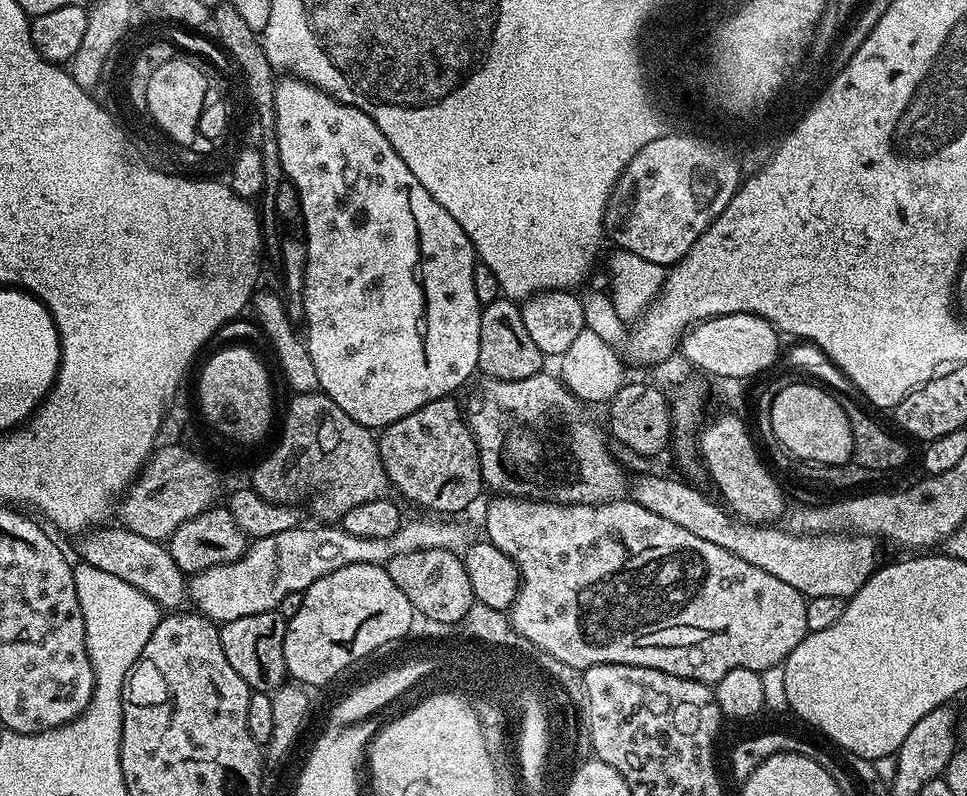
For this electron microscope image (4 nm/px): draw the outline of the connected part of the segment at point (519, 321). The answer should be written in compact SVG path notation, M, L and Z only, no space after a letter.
M499 298L480 309L477 369L489 380L521 380L538 374L545 367L546 357L530 338L523 321L521 305L515 300Z

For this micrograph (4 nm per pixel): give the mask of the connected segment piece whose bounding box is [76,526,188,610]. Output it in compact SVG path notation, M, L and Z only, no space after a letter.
M101 526L91 529L79 537L80 545L76 552L79 559L98 570L106 570L106 574L114 574L114 578L122 578L122 582L130 582L130 586L142 590L164 610L176 610L187 601L187 577L181 570L167 547L161 542L134 534L123 526Z

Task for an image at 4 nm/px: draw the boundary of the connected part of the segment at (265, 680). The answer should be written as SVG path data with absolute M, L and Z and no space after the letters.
M276 610L262 614L246 614L246 618L234 618L223 621L220 628L220 641L222 650L226 654L226 662L234 666L234 670L248 683L252 692L267 692L269 694L281 688L288 676L288 667L284 661L284 630L286 621Z

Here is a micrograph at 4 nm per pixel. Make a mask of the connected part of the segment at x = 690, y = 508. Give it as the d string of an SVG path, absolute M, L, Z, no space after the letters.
M640 476L630 488L631 499L637 504L654 510L661 518L690 530L690 534L705 542L714 542L730 554L738 554L758 570L782 578L786 586L794 586L806 598L830 594L849 597L860 589L878 567L876 561L877 541L859 534L801 534L799 531L783 532L780 526L750 524L725 510L715 499L699 492L692 484L671 480L668 476Z

